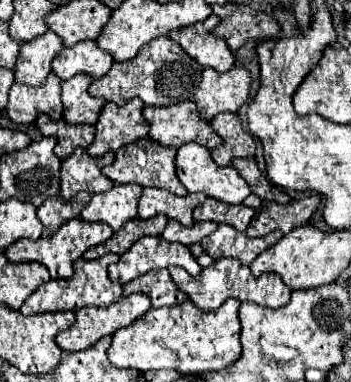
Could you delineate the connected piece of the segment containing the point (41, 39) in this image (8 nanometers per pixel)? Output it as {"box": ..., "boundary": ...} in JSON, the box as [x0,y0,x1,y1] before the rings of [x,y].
{"box":[16,30,62,86],"boundary":[[[48,30],[46,34],[22,42],[18,62],[16,62],[16,82],[28,84],[28,86],[40,86],[46,76],[50,74],[52,58],[62,50],[62,38]]]}

